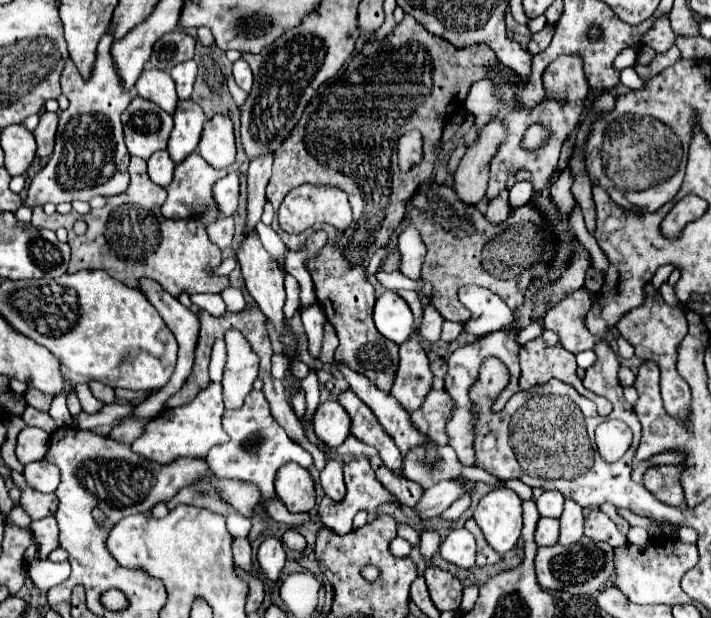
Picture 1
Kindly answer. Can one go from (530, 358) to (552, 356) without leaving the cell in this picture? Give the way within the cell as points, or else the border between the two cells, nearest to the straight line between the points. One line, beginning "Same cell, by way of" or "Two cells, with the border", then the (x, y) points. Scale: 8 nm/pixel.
Same cell, by way of (543, 361)

